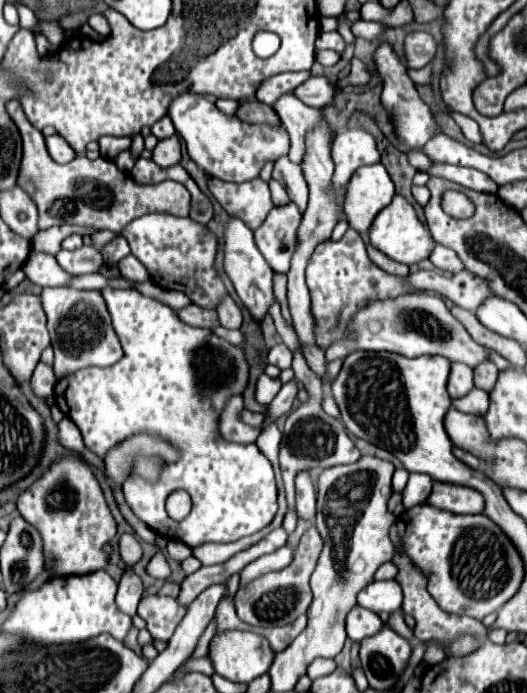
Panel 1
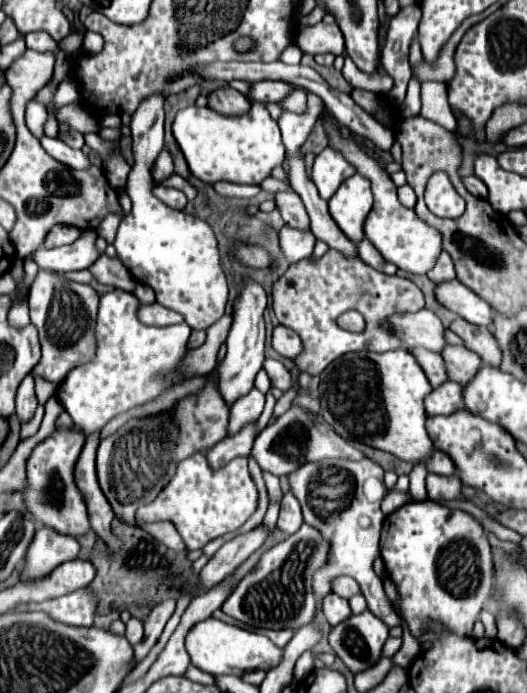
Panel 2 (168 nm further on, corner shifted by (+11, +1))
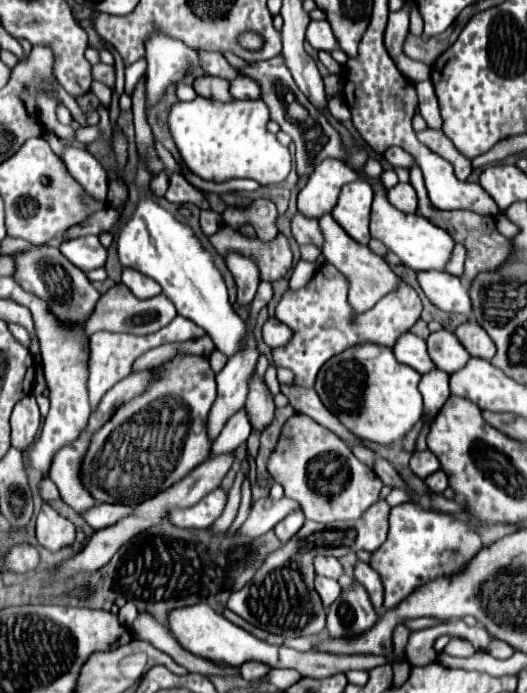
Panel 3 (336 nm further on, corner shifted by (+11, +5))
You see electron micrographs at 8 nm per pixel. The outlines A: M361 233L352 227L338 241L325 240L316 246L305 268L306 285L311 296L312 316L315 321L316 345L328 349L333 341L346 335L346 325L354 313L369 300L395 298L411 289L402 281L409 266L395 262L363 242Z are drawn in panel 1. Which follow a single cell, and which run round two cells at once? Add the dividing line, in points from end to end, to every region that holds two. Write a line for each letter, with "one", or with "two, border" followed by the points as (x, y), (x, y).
A: two, border (367, 245), (367, 255), (377, 265), (385, 271), (401, 277)

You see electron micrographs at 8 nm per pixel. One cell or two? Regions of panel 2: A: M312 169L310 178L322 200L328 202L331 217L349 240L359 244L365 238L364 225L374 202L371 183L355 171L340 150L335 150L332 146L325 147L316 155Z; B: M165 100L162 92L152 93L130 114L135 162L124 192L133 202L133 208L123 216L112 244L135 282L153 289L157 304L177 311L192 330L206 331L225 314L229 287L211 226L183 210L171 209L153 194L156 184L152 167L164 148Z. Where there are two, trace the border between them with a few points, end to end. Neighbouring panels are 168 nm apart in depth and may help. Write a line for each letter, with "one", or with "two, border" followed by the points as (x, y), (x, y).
A: two, border (355, 172), (336, 189), (328, 202)
B: one

